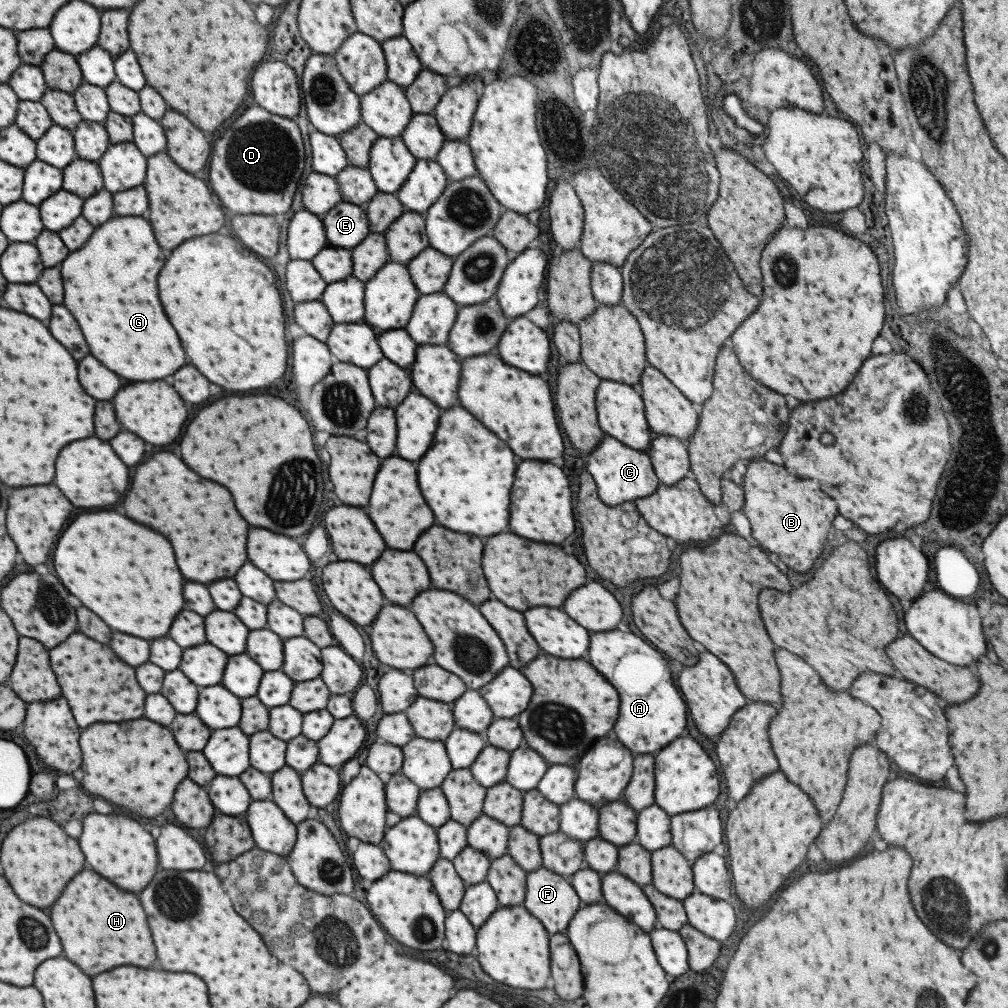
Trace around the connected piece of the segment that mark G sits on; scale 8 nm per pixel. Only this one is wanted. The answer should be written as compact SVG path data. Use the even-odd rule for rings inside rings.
M121 216L101 224L81 250L71 252L59 266L63 280L63 306L77 320L89 346L89 354L125 380L165 378L185 364L185 354L179 346L177 334L157 300L155 278L163 260L165 256L153 240L151 226L139 216Z

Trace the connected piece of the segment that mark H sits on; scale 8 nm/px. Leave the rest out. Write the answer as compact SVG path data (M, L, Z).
M83 870L73 876L73 880L49 908L49 918L61 940L63 956L87 976L121 964L149 968L155 960L147 920L137 898L121 892L91 870Z

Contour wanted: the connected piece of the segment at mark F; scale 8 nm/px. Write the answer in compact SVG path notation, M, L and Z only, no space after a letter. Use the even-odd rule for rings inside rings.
M542 866L526 873L522 905L549 934L563 932L581 902L570 881Z

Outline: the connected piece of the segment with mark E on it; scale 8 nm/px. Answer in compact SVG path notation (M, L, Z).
M339 201L322 217L328 245L352 249L368 234L368 220L363 206Z

